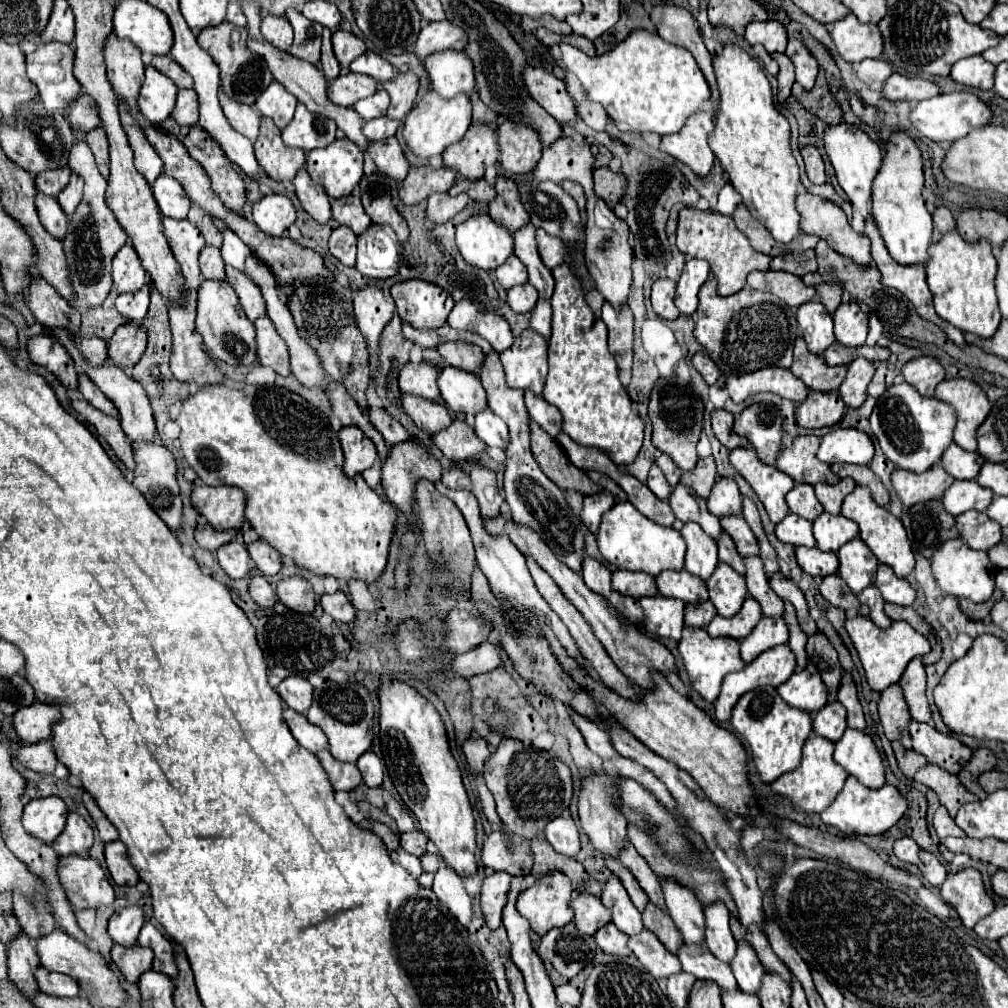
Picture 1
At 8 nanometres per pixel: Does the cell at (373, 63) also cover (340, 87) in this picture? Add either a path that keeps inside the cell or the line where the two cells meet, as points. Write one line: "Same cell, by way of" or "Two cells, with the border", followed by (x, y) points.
Two cells, with the border (348, 71), (362, 75), (366, 74), (368, 77), (371, 77), (373, 78), (373, 80), (377, 81), (378, 87)

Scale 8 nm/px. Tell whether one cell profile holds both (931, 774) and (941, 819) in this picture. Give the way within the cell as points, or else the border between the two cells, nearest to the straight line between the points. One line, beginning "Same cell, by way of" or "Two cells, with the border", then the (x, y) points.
Two cells, with the border (940, 805), (945, 806), (945, 808), (947, 808), (948, 810), (949, 816), (955, 819)

